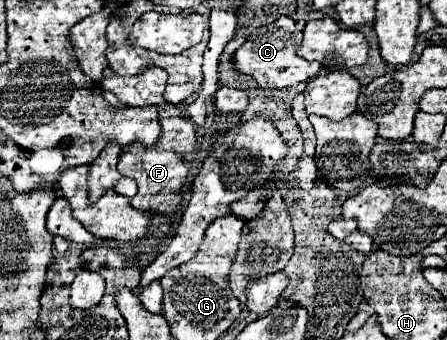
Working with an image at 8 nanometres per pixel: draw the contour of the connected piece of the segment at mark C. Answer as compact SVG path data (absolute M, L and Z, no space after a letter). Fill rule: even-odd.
M279 17L277 21L273 21L265 27L259 27L241 45L241 49L237 49L237 53L233 57L235 67L245 75L255 77L255 81L263 89L283 89L283 87L291 87L291 85L297 85L301 81L313 79L319 75L321 65L317 61L305 61L297 55L297 47L301 43L301 37L303 37L303 33L293 19Z

